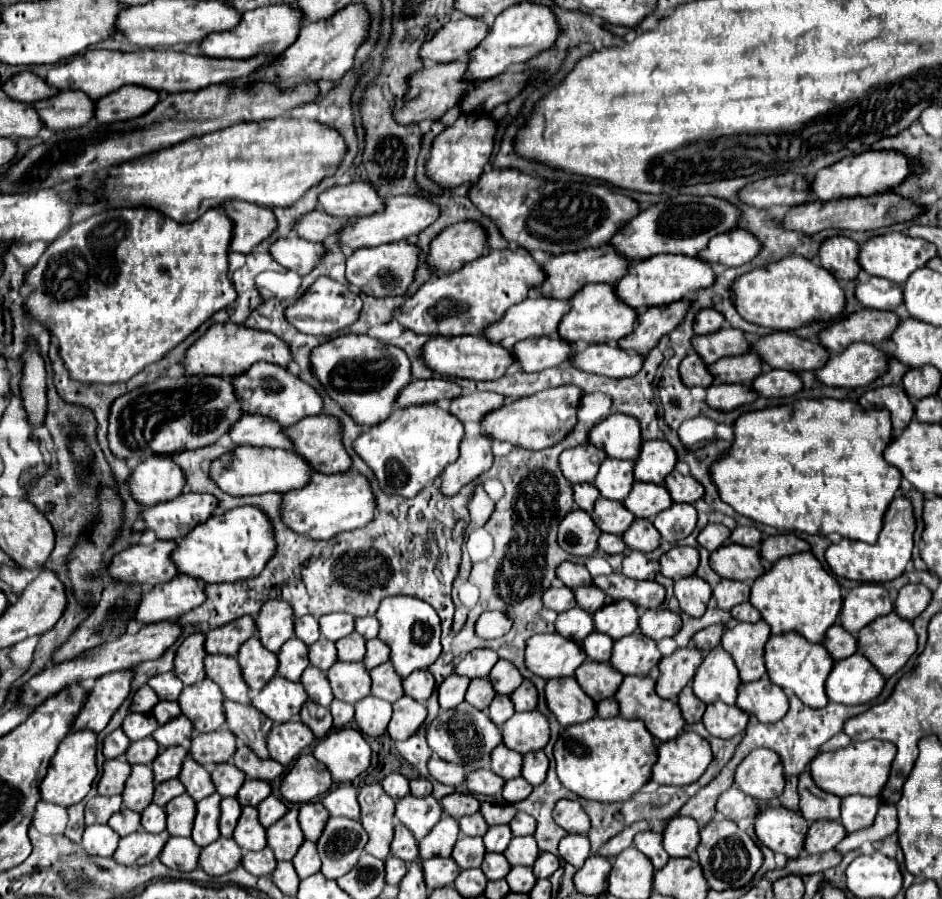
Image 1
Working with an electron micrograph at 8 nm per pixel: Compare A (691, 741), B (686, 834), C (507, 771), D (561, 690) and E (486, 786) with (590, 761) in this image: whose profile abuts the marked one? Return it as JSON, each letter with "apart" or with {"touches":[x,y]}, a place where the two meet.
{"A":{"touches":[655,761]},"B":"apart","C":"apart","D":{"touches":[582,722]},"E":"apart"}

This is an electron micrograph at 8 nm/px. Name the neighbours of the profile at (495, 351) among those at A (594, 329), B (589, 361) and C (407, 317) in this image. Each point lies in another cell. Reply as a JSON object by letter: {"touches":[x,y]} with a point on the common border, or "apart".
{"A":"apart","B":"apart","C":{"touches":[455,335]}}

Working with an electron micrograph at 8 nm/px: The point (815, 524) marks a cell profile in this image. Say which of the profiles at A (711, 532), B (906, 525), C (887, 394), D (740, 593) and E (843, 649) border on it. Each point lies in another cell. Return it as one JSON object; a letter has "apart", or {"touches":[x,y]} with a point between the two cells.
{"A":"apart","B":{"touches":[880,530]},"C":{"touches":[881,408]},"D":"apart","E":"apart"}

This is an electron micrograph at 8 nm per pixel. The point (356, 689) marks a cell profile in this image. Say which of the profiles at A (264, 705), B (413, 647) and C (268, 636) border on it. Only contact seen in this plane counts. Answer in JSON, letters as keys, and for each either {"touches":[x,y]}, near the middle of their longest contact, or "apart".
{"A":"apart","B":"apart","C":"apart"}

